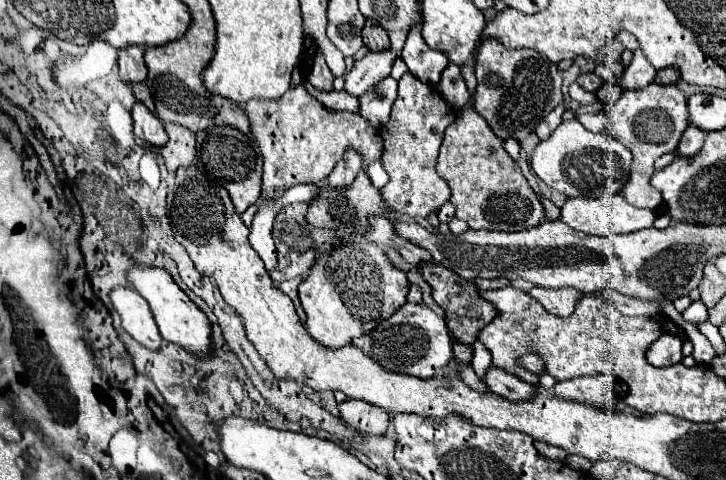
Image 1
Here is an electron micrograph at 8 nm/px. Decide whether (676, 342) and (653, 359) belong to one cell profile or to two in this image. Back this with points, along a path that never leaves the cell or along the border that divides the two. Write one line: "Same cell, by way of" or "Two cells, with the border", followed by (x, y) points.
Same cell, by way of (666, 342)

